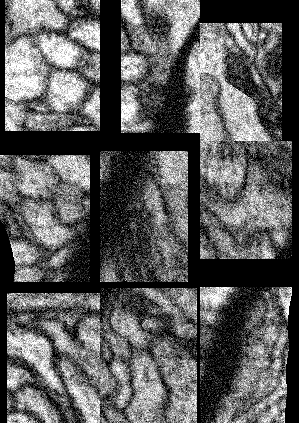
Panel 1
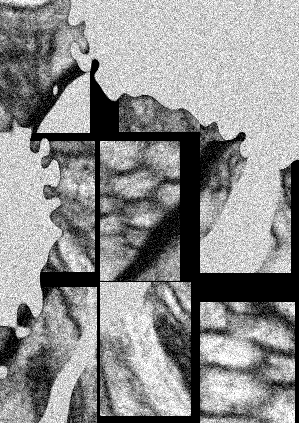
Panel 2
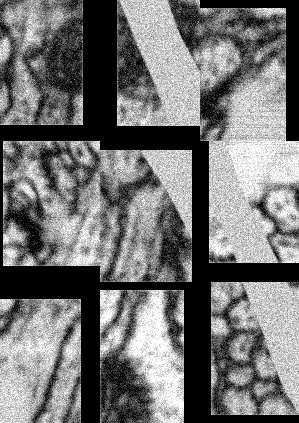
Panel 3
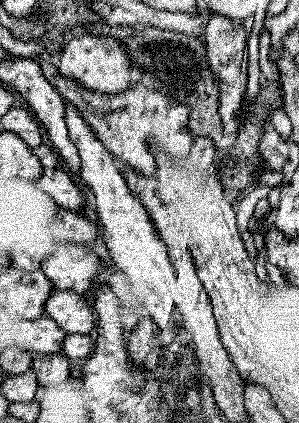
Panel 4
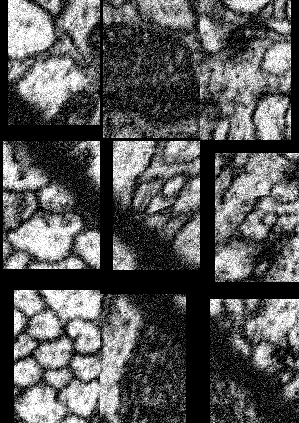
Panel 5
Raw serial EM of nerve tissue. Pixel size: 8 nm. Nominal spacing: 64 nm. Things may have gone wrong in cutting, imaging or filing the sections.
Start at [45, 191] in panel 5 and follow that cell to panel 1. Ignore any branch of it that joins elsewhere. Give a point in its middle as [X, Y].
[67, 89]

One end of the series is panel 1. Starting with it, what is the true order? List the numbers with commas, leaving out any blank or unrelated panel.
1, 2, 4, 3, 5

